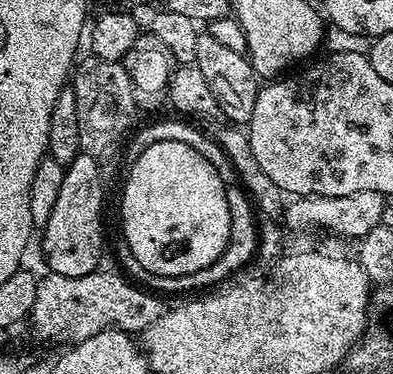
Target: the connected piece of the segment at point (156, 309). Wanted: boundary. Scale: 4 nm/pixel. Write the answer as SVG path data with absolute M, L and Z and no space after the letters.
M97 270L82 278L66 278L53 271L49 271L48 276L41 275L36 281L30 317L33 330L52 344L71 346L94 338L94 334L107 328L140 334L162 318L166 304L160 301L163 299L157 293L137 286L127 275L104 271Z

